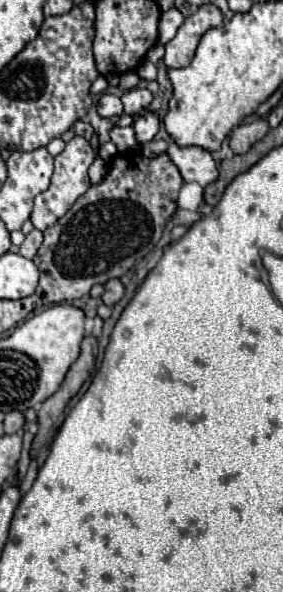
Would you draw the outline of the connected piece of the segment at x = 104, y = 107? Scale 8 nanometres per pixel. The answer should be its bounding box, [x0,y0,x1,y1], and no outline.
[97,93,123,117]

